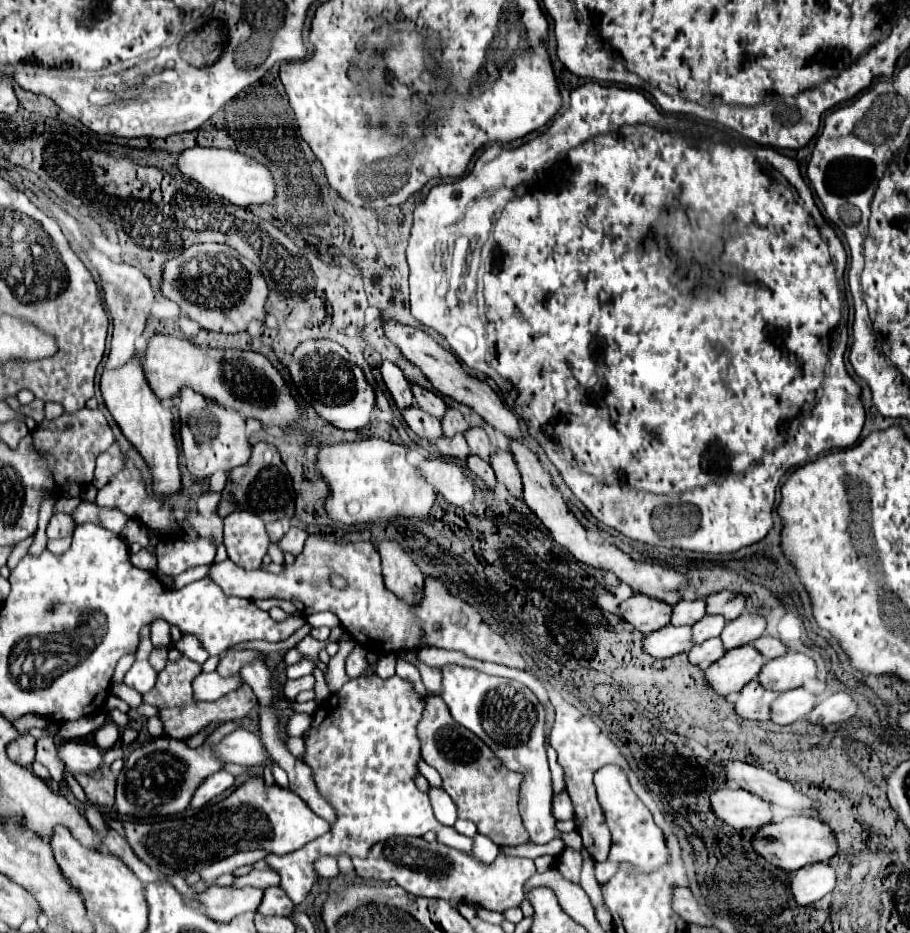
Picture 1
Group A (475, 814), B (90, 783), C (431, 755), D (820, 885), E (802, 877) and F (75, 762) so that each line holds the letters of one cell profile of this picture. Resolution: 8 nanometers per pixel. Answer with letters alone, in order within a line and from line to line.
A C
B
D E
F

